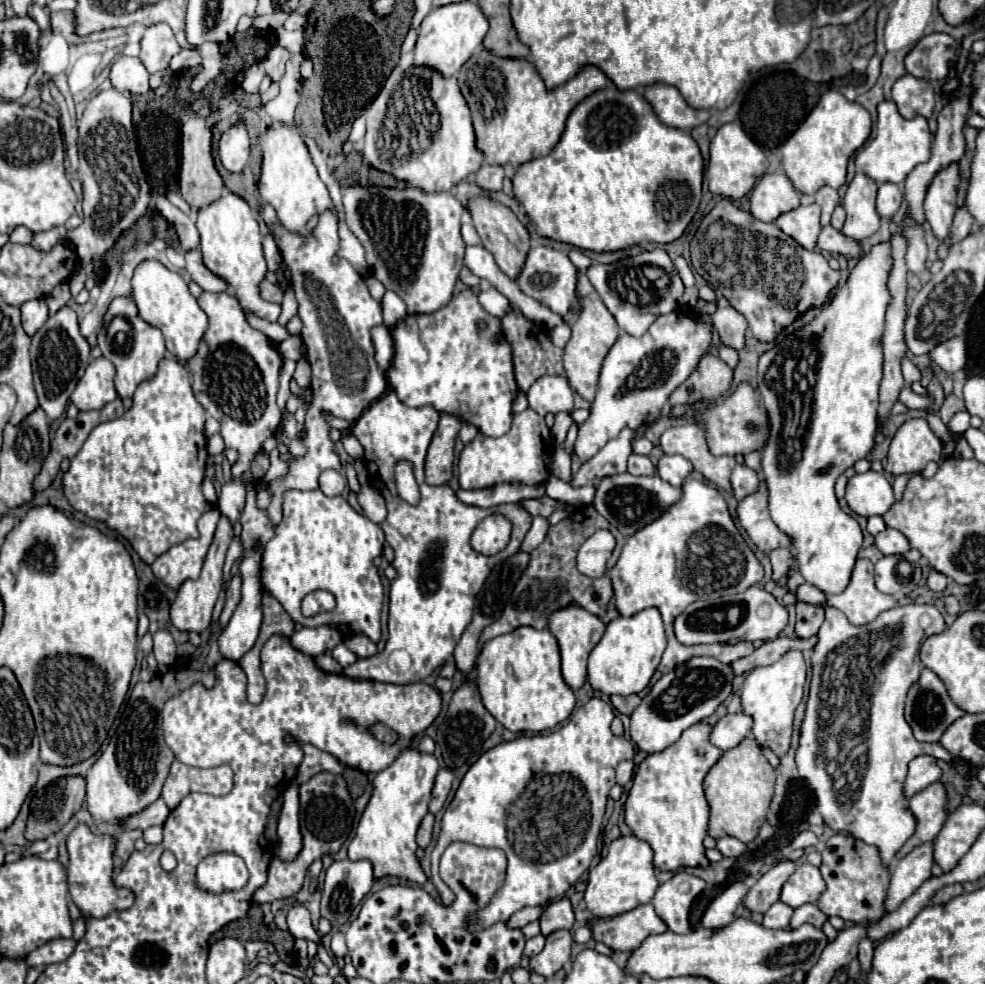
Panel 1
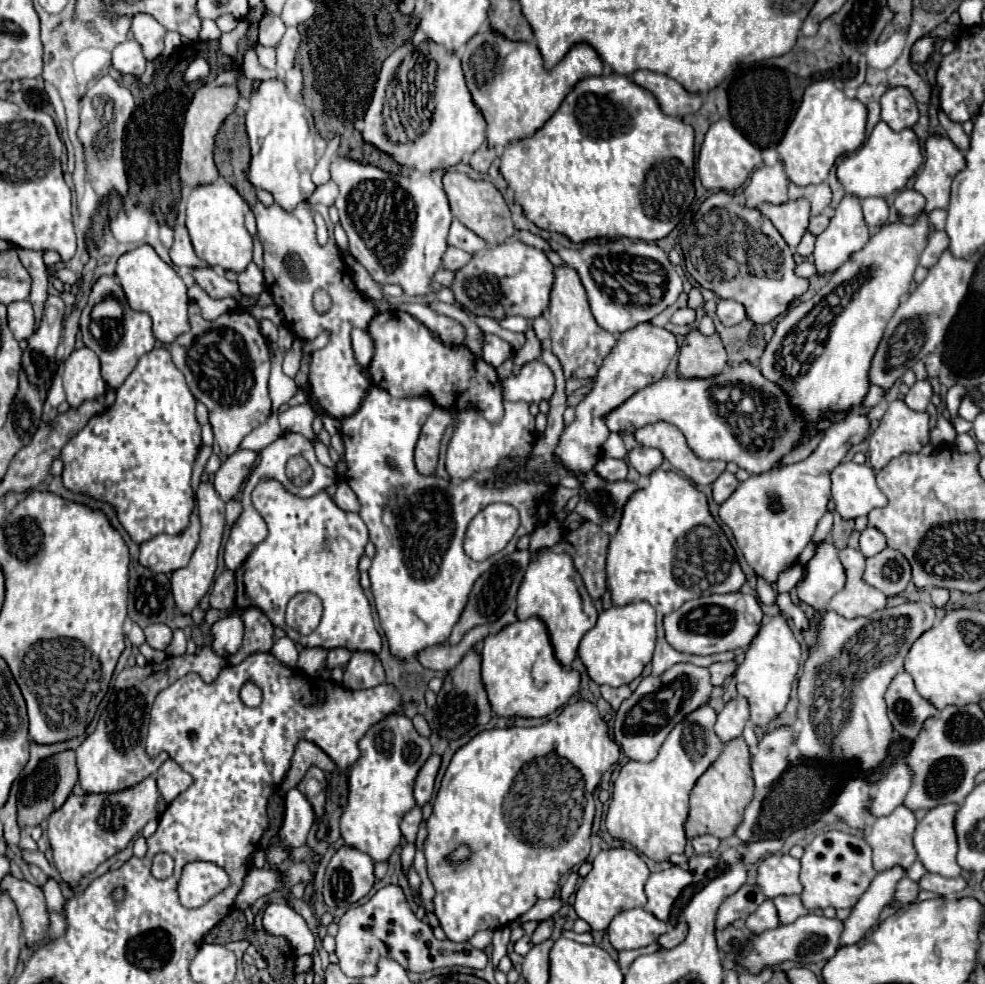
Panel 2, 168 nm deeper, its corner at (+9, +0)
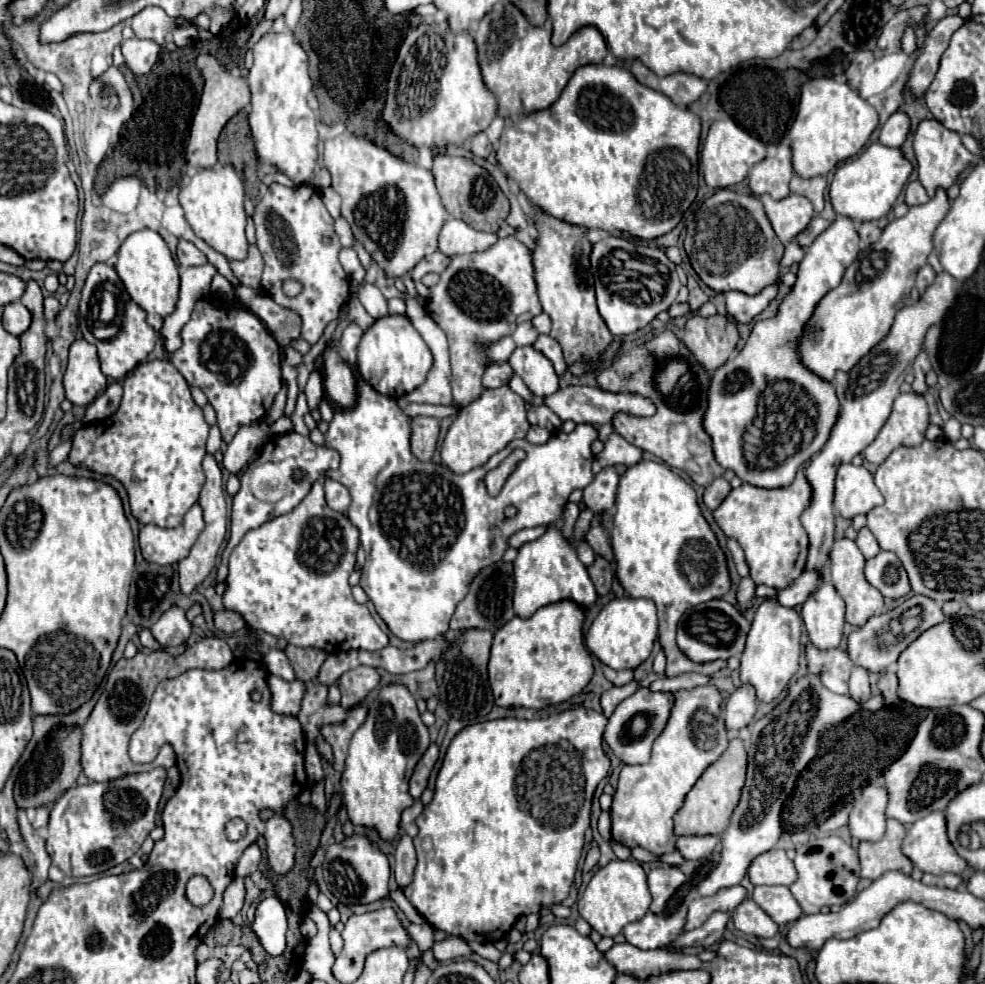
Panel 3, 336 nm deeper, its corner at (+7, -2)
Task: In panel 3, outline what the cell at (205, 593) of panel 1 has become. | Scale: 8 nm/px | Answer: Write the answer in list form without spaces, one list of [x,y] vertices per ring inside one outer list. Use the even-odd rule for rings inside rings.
[[[207,454],[203,458],[203,470],[205,470],[205,484],[203,484],[203,490],[199,494],[199,504],[203,508],[205,528],[201,530],[189,556],[179,562],[179,584],[181,584],[183,594],[191,594],[207,578],[207,574],[213,570],[219,546],[223,544],[223,538],[227,532],[227,504],[225,504],[225,494],[223,494],[223,474],[221,474],[221,468],[211,454]]]

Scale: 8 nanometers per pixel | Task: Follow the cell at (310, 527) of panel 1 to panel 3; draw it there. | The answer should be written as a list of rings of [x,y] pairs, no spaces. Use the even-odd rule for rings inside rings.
[[[323,480],[313,482],[311,492],[297,504],[289,514],[277,516],[263,526],[249,530],[243,540],[235,546],[229,556],[227,592],[223,594],[223,604],[243,616],[247,626],[255,630],[269,632],[277,638],[285,638],[293,646],[333,650],[381,650],[389,646],[387,634],[377,626],[367,606],[359,606],[351,596],[349,574],[355,566],[355,552],[359,548],[359,532],[349,522],[345,514],[333,512],[325,502]]]

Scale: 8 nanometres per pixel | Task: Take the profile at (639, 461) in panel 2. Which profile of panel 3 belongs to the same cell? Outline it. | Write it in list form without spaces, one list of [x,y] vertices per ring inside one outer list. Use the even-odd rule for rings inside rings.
[[[611,432],[605,440],[605,448],[601,454],[595,456],[593,460],[593,474],[597,474],[599,470],[613,466],[613,464],[625,464],[625,466],[633,466],[641,462],[641,450],[635,448],[633,444],[629,444],[627,440],[623,440],[619,434]]]

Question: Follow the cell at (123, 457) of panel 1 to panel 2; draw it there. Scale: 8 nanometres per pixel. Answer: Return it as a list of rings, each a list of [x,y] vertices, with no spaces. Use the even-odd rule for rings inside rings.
[[[163,346],[161,348],[153,348],[149,354],[145,354],[139,360],[139,364],[129,374],[129,378],[123,382],[123,386],[117,388],[117,400],[115,400],[115,404],[107,412],[93,416],[87,422],[87,426],[83,430],[79,430],[65,444],[65,448],[61,452],[61,460],[63,460],[63,484],[65,484],[67,490],[71,490],[75,494],[81,492],[81,494],[91,496],[93,500],[101,500],[101,502],[111,504],[115,508],[115,512],[117,512],[117,518],[119,518],[121,526],[127,530],[127,534],[131,536],[131,540],[137,546],[141,546],[141,542],[147,542],[149,538],[155,538],[157,534],[181,534],[181,530],[185,530],[185,526],[189,526],[189,516],[191,516],[191,512],[195,508],[195,496],[193,496],[193,490],[191,490],[191,470],[193,470],[199,446],[201,446],[201,426],[195,420],[195,398],[193,398],[193,394],[187,388],[185,376],[173,364],[171,354],[167,352],[167,348],[163,348]]]

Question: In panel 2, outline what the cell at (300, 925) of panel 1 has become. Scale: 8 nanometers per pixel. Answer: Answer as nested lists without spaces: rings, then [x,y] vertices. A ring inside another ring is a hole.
[[[269,904],[263,914],[263,926],[269,934],[287,938],[297,954],[313,954],[315,936],[303,916],[289,904]]]

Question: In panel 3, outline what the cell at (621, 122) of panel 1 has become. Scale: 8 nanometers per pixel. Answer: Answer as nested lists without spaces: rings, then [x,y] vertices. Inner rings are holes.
[[[587,64],[587,66],[581,66],[573,72],[565,90],[561,92],[561,96],[549,108],[529,112],[527,116],[517,120],[513,124],[513,128],[503,128],[503,134],[501,134],[499,144],[497,144],[497,162],[505,170],[505,174],[511,176],[519,184],[519,188],[525,192],[525,196],[535,206],[539,206],[543,212],[547,212],[549,216],[559,218],[559,220],[569,222],[569,224],[585,226],[585,228],[601,228],[601,230],[607,230],[607,232],[619,230],[619,232],[629,232],[631,236],[637,236],[637,238],[651,240],[651,238],[659,238],[659,236],[667,234],[669,230],[673,230],[679,224],[679,220],[683,218],[683,212],[691,206],[691,202],[697,196],[699,134],[701,134],[701,118],[697,114],[693,114],[687,108],[673,104],[661,92],[655,92],[655,90],[639,84],[635,80],[635,76],[625,66]]]

